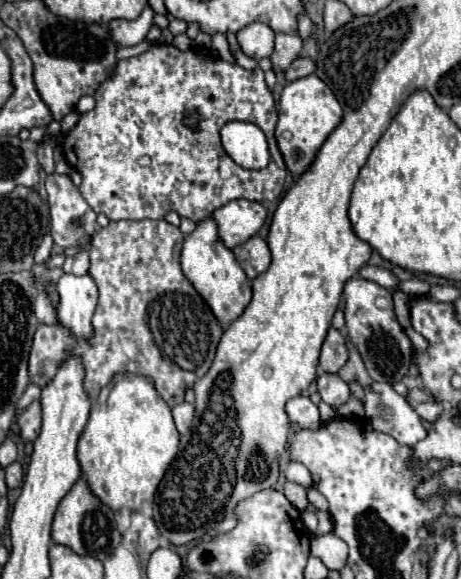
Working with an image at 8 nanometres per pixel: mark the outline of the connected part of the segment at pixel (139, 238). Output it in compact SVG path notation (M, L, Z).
M119 220L109 222L107 228L95 232L89 244L89 274L95 278L95 284L99 288L99 302L91 320L93 334L89 340L85 340L75 336L71 330L65 330L61 322L56 321L51 326L39 324L29 358L31 382L39 388L45 388L69 356L81 356L85 368L83 386L91 400L99 396L101 388L107 386L115 374L131 372L149 378L169 408L181 404L185 390L191 388L195 380L205 376L205 372L211 368L217 344L223 334L223 328L215 320L213 312L207 308L203 298L195 292L195 288L185 280L181 272L179 256L183 238L185 236L181 234L181 230L165 220Z

